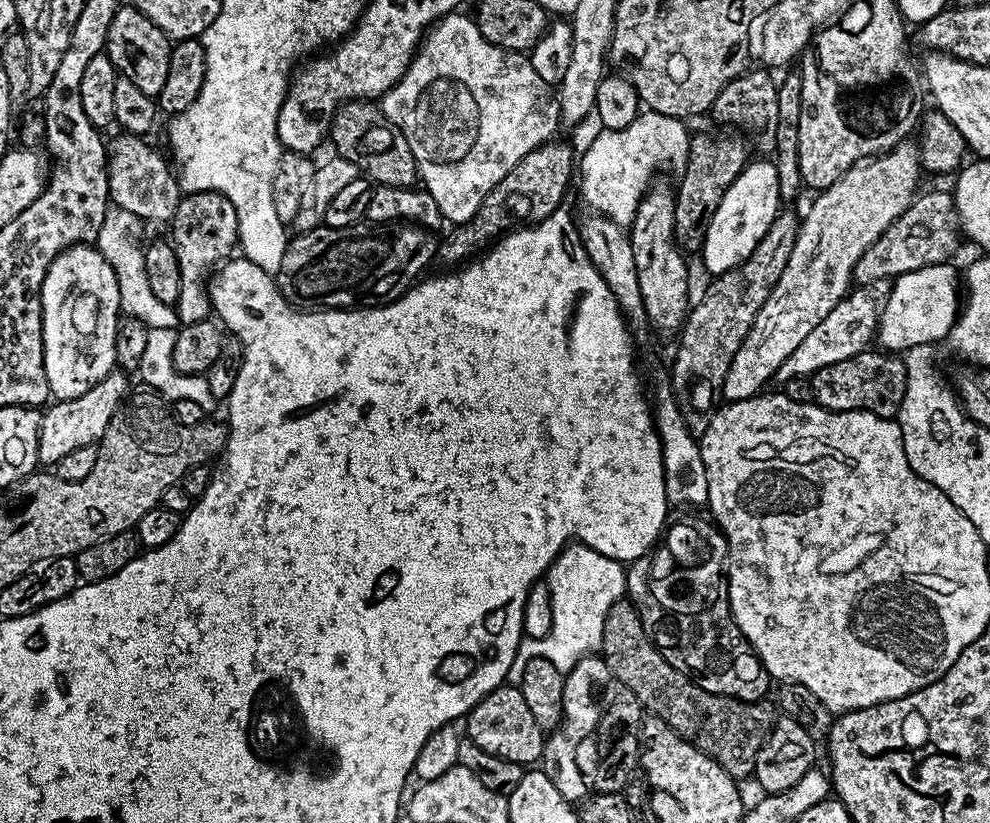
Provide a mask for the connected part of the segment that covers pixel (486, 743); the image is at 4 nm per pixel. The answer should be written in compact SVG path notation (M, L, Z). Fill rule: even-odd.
M501 686L486 694L482 702L472 707L466 717L468 723L467 739L477 744L486 754L494 754L498 758L506 758L506 762L518 762L525 766L541 759L544 755L546 733L534 722L534 714L526 706L526 698L522 698L519 687Z

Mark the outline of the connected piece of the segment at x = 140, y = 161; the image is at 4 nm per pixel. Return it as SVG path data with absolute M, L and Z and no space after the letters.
M120 134L120 137L110 144L108 194L115 207L130 210L141 222L153 220L156 224L167 225L174 218L182 199L180 181L169 161L164 161L148 142L143 136Z

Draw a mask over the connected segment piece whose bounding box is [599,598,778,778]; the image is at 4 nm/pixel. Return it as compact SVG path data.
M627 598L619 600L606 614L599 651L611 679L630 686L641 708L664 720L683 740L701 748L733 778L753 775L758 750L778 719L768 702L735 700L733 696L707 692L686 674L674 670L674 666L670 666L656 649L653 637L644 629L643 619Z

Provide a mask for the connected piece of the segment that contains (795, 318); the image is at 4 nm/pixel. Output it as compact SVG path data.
M911 143L899 144L887 154L857 164L837 184L831 184L817 195L820 197L813 202L808 217L803 217L796 245L790 254L790 262L786 262L786 270L782 270L778 286L774 286L770 298L766 298L766 306L762 306L738 354L734 354L734 362L726 374L722 389L725 401L745 400L757 395L763 389L760 387L768 379L771 381L775 377L782 362L786 362L786 358L790 358L790 354L794 354L794 350L802 346L802 338L806 338L806 334L810 334L810 330L814 330L814 326L818 326L818 322L822 322L822 318L826 318L826 314L830 314L830 310L834 310L834 306L838 306L838 302L848 295L854 284L858 258L862 258L864 251L874 246L874 242L878 242L878 238L899 219L918 195L916 183L922 177L922 165L917 155L917 145Z

